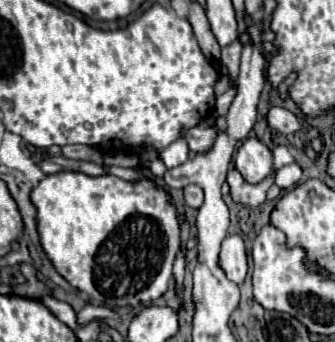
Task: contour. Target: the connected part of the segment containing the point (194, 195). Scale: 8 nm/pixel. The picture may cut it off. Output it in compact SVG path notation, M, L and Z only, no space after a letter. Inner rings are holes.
M186 185L184 187L184 199L186 199L188 207L198 209L202 205L202 201L204 201L204 193L202 193L202 189L198 185Z

